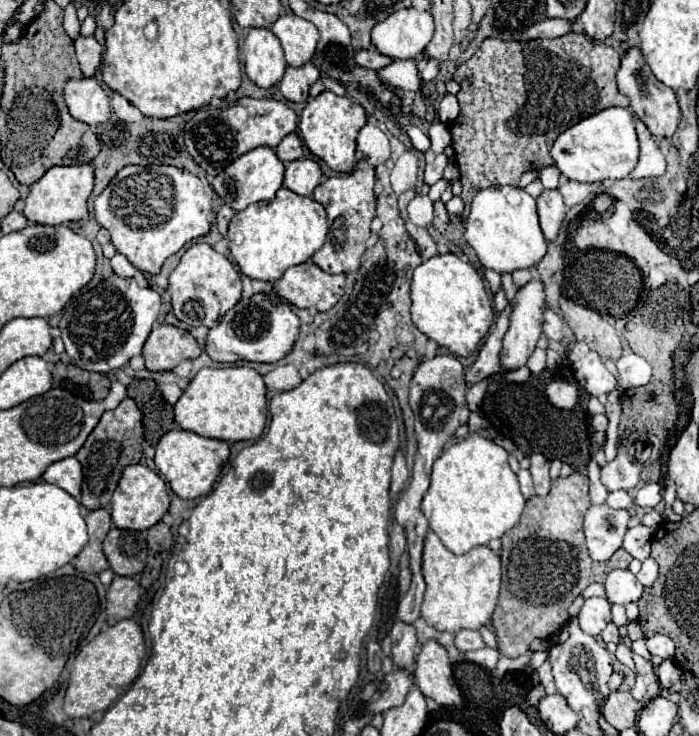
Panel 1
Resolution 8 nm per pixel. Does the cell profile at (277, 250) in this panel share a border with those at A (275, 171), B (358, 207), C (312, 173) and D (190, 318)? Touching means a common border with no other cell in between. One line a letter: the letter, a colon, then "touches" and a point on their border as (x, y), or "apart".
A: touches (260, 201)
B: touches (327, 224)
C: touches (296, 192)
D: touches (236, 265)

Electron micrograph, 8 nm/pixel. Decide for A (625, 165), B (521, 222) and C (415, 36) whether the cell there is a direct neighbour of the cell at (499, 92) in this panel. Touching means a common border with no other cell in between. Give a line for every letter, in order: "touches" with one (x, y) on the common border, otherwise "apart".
A: touches (579, 122)
B: touches (486, 188)
C: apart

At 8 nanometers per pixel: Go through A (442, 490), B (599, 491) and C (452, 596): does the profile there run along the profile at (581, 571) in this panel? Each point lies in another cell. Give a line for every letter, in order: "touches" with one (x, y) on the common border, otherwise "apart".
A: touches (516, 524)
B: touches (588, 487)
C: touches (499, 589)

